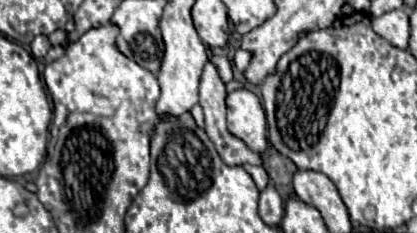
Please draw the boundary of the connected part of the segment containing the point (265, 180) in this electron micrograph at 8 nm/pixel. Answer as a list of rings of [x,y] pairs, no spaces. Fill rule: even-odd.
[[[245,164],[243,168],[251,174],[251,178],[253,178],[253,182],[257,184],[259,190],[263,190],[263,188],[269,184],[269,176],[267,176],[267,172],[265,172],[263,166],[251,166],[251,164]]]

